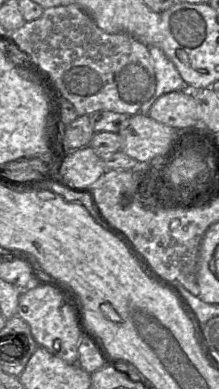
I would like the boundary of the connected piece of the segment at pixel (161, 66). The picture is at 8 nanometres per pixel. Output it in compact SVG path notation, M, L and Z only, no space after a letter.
M148 46L156 75L156 90L153 97L145 102L139 113L148 115L151 106L162 95L172 91L189 90L189 85L181 77L174 63L156 46Z

